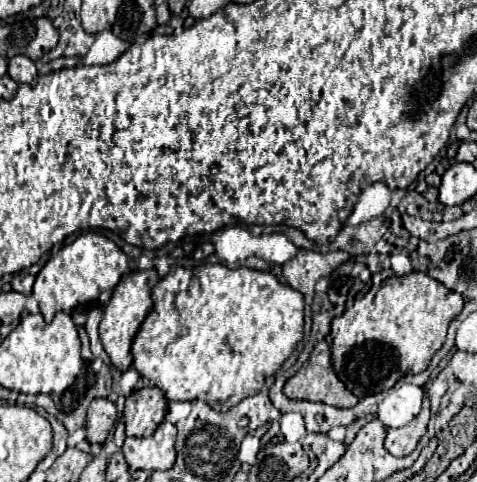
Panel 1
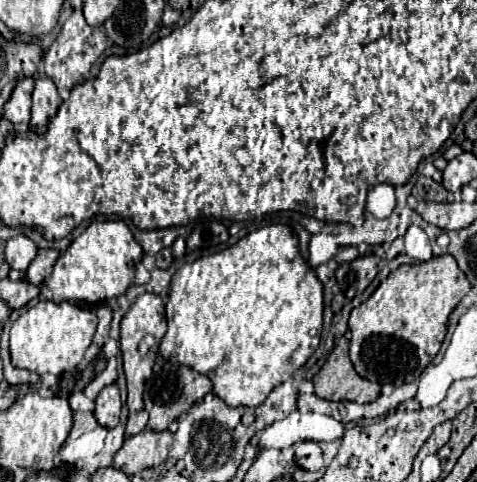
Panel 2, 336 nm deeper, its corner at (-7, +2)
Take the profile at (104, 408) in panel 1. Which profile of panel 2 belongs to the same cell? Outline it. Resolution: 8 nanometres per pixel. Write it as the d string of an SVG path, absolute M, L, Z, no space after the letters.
M107 385L101 389L101 393L95 399L97 409L95 409L95 417L99 421L99 425L103 427L115 427L119 423L119 413L121 413L121 399L119 399L119 387Z

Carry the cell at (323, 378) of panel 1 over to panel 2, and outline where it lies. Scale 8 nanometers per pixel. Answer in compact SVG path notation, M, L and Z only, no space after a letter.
M341 337L323 369L313 379L315 395L329 401L369 403L379 397L381 385L359 377L349 359L349 339Z

